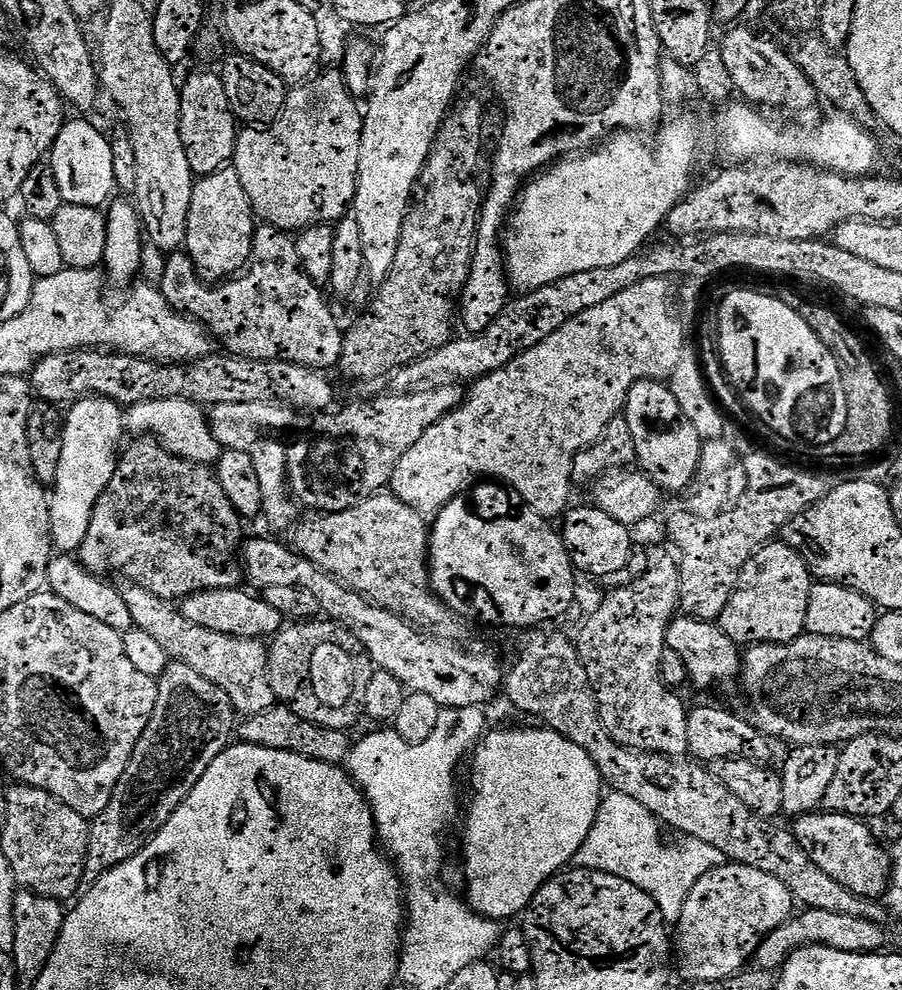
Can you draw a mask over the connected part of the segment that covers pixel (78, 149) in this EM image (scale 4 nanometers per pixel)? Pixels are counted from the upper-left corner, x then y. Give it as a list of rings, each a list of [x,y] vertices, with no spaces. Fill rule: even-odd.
[[[69,119],[62,126],[50,153],[50,165],[65,204],[103,209],[116,188],[116,156],[112,144],[88,120]]]

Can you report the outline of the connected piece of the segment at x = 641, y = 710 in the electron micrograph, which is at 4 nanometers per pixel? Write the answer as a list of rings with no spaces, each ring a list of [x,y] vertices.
[[[667,544],[649,545],[649,569],[641,576],[629,579],[625,588],[616,588],[596,608],[596,613],[584,624],[578,647],[580,661],[586,666],[586,674],[600,708],[600,721],[604,728],[620,744],[646,752],[662,752],[673,758],[688,752],[688,714],[677,693],[665,684],[660,672],[662,652],[666,647],[668,626],[676,619],[680,608],[680,561]]]

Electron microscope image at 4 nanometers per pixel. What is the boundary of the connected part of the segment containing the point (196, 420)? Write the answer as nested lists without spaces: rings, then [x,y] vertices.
[[[166,398],[129,404],[124,412],[124,427],[133,437],[150,436],[159,440],[165,450],[183,460],[212,466],[220,459],[222,447],[211,432],[205,409],[189,400]]]

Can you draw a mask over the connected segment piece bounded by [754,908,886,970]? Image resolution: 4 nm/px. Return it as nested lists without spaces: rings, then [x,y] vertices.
[[[804,908],[799,914],[793,915],[791,919],[785,921],[780,928],[774,929],[764,940],[754,955],[755,967],[765,970],[779,970],[783,968],[784,963],[788,960],[789,952],[796,948],[804,948],[807,944],[822,944],[830,946],[834,950],[842,950],[843,952],[878,952],[885,947],[884,936],[886,940],[885,929],[879,924],[872,923],[871,920],[855,916],[854,914],[834,914],[834,910],[814,910],[813,908]]]

